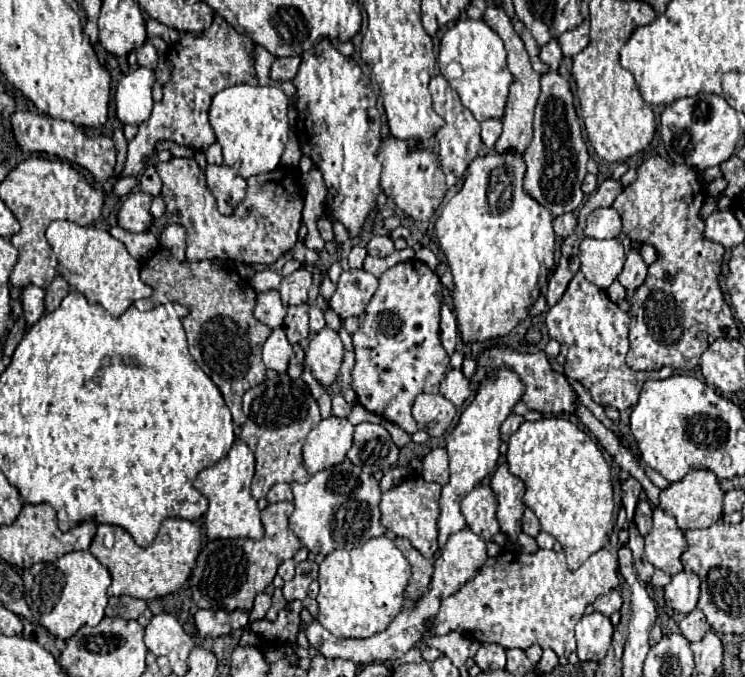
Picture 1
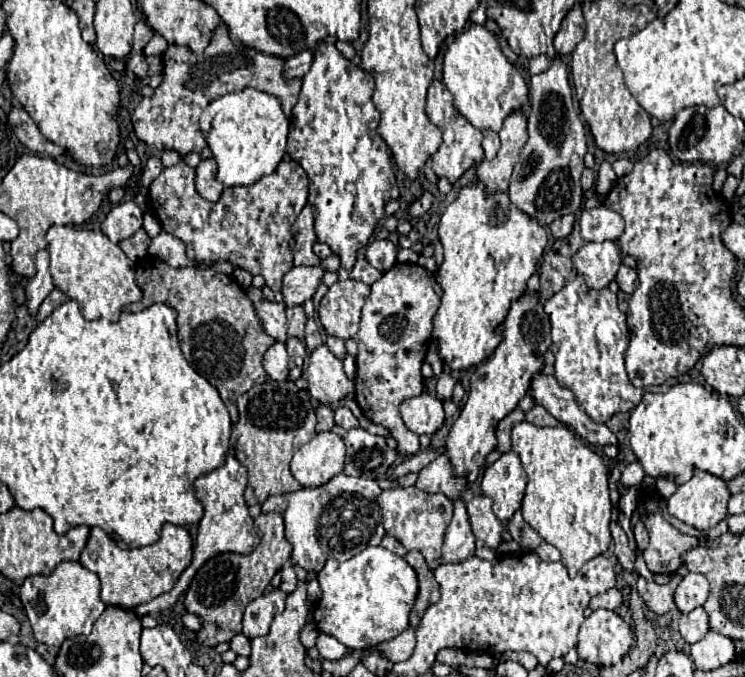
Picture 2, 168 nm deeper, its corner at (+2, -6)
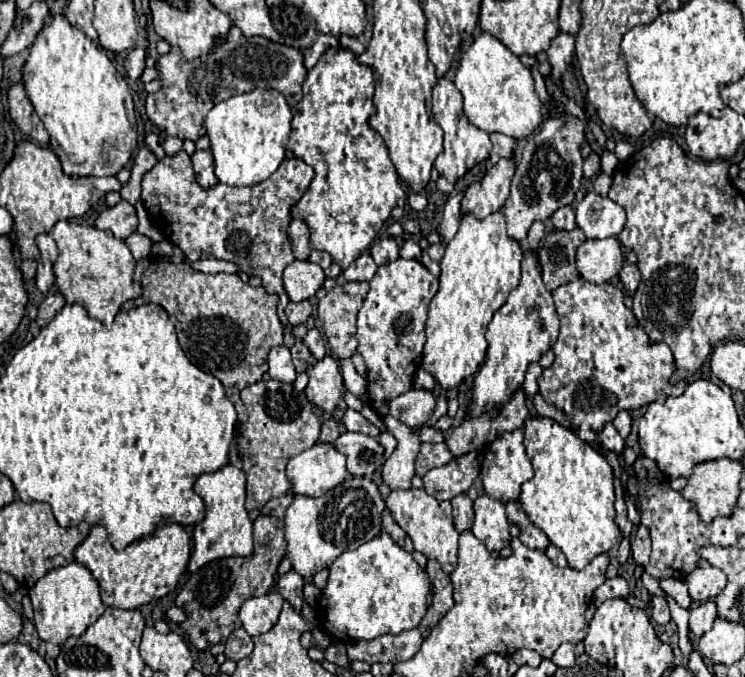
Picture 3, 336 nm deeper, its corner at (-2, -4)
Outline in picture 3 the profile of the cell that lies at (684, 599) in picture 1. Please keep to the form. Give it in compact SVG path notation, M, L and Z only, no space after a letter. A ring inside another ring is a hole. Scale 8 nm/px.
M705 566L705 568L695 568L689 576L687 576L687 588L689 588L689 596L693 602L705 602L715 598L727 584L727 576L713 566Z

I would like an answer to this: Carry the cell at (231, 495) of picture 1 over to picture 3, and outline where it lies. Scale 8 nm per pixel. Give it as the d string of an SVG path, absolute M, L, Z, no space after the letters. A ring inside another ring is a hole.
M227 464L211 474L201 474L195 482L195 492L205 502L205 518L193 532L193 554L187 572L197 572L203 564L229 558L249 556L253 552L253 524L245 510L245 472L233 464Z

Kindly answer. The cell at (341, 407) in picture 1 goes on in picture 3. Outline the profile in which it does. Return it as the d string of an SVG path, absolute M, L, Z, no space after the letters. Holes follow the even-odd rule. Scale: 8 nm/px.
M347 410L345 416L343 416L343 424L347 430L353 430L353 432L363 432L363 434L377 434L379 430L375 430L375 426L361 414L361 412L355 412L355 410Z

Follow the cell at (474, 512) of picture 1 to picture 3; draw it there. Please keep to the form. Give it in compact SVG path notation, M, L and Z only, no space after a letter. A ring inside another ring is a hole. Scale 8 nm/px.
M487 494L479 496L475 500L475 520L471 532L479 542L485 544L487 550L505 548L511 542L505 506Z

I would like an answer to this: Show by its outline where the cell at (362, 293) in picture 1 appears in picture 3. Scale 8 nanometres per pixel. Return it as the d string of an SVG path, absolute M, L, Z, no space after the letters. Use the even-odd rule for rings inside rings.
M347 282L335 286L319 300L319 320L327 334L329 348L337 358L349 358L357 350L355 322L367 292L367 282Z

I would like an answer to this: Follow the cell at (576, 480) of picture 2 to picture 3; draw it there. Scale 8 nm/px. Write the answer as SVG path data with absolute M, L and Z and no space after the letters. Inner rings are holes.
M539 416L539 418L527 418L527 420L525 420L525 448L527 448L527 456L529 456L531 464L533 464L535 476L533 476L529 482L525 482L525 484L521 486L519 504L521 504L521 508L525 510L525 514L529 516L529 520L531 520L537 528L541 528L541 530L547 534L547 538L551 540L551 544L555 544L555 546L567 556L569 566L575 568L575 570L583 570L583 568L585 568L597 554L609 552L609 550L619 542L619 538L621 538L621 532L619 532L617 524L613 522L613 518L615 518L615 508L613 508L613 502L615 502L615 492L613 492L613 470L611 470L609 462L605 460L605 456L597 454L597 452L595 452L587 442L583 442L573 430L563 428L561 424L557 424L557 422L551 420L551 418L541 418L541 416Z

